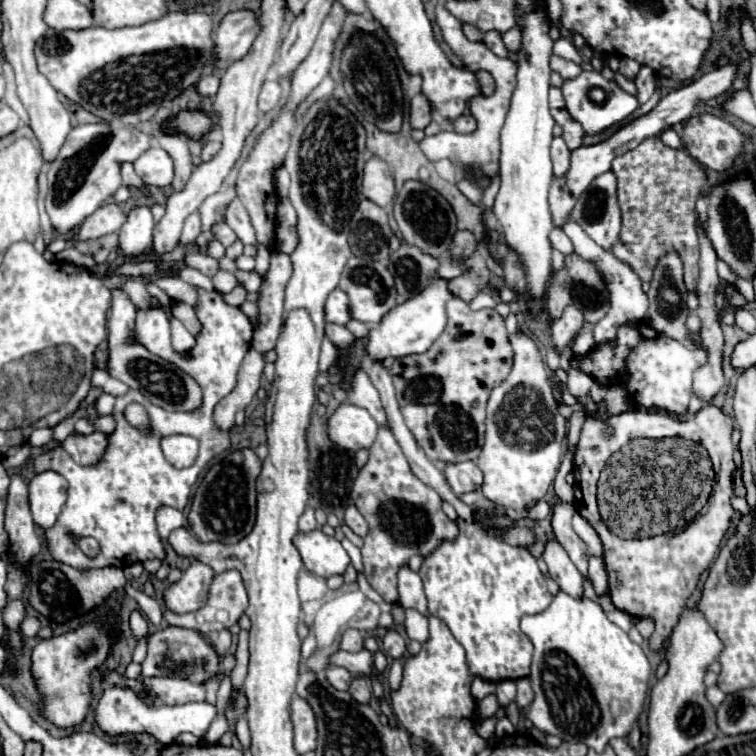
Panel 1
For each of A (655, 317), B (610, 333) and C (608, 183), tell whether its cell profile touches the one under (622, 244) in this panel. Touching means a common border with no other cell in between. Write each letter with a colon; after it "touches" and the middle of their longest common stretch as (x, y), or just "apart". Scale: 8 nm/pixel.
A: touches (681, 262)
B: touches (627, 264)
C: touches (618, 207)

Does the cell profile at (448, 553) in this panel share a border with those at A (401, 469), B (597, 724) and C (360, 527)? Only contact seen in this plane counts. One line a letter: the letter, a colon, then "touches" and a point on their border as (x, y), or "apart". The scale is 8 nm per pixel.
A: touches (445, 539)
B: touches (528, 637)
C: apart

